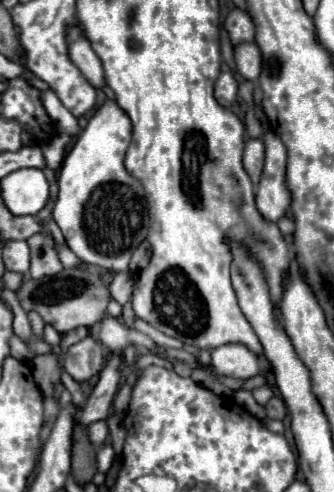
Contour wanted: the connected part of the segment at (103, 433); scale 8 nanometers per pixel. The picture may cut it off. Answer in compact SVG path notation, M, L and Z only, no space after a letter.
M94 422L88 426L88 436L94 446L102 446L108 440L108 426L106 422Z

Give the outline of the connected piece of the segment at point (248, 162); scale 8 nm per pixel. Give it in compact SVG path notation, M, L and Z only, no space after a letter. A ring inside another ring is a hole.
M252 138L244 148L244 170L248 172L252 184L256 186L264 168L264 142L260 138Z

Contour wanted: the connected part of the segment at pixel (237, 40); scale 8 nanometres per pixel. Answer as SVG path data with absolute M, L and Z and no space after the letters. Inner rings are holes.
M234 8L226 16L224 28L226 28L228 36L230 36L232 46L242 44L242 42L254 42L254 38L256 38L256 26L254 26L252 18L246 12L238 10L238 8Z

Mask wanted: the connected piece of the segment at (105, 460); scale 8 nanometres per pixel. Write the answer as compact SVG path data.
M110 444L102 446L102 448L98 450L98 472L104 474L104 472L110 468L112 460L114 460L114 450L112 450L112 446L110 446Z

